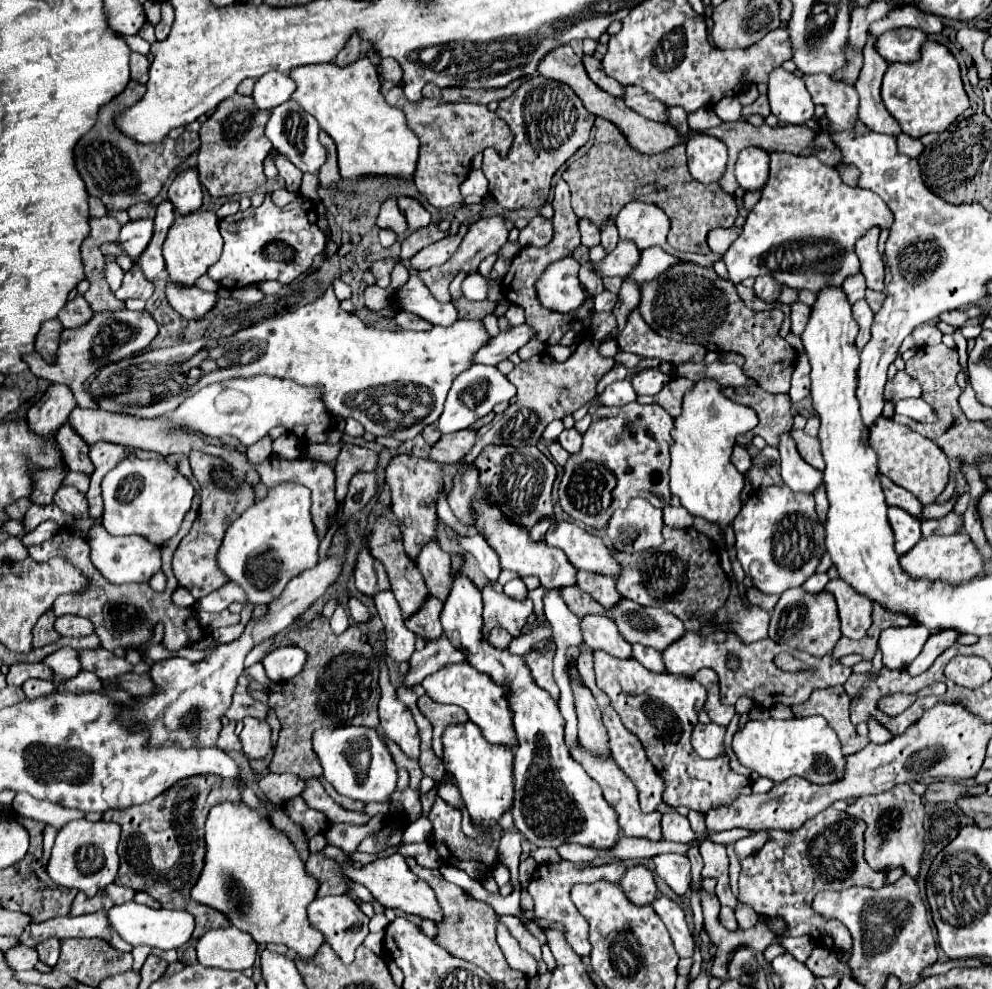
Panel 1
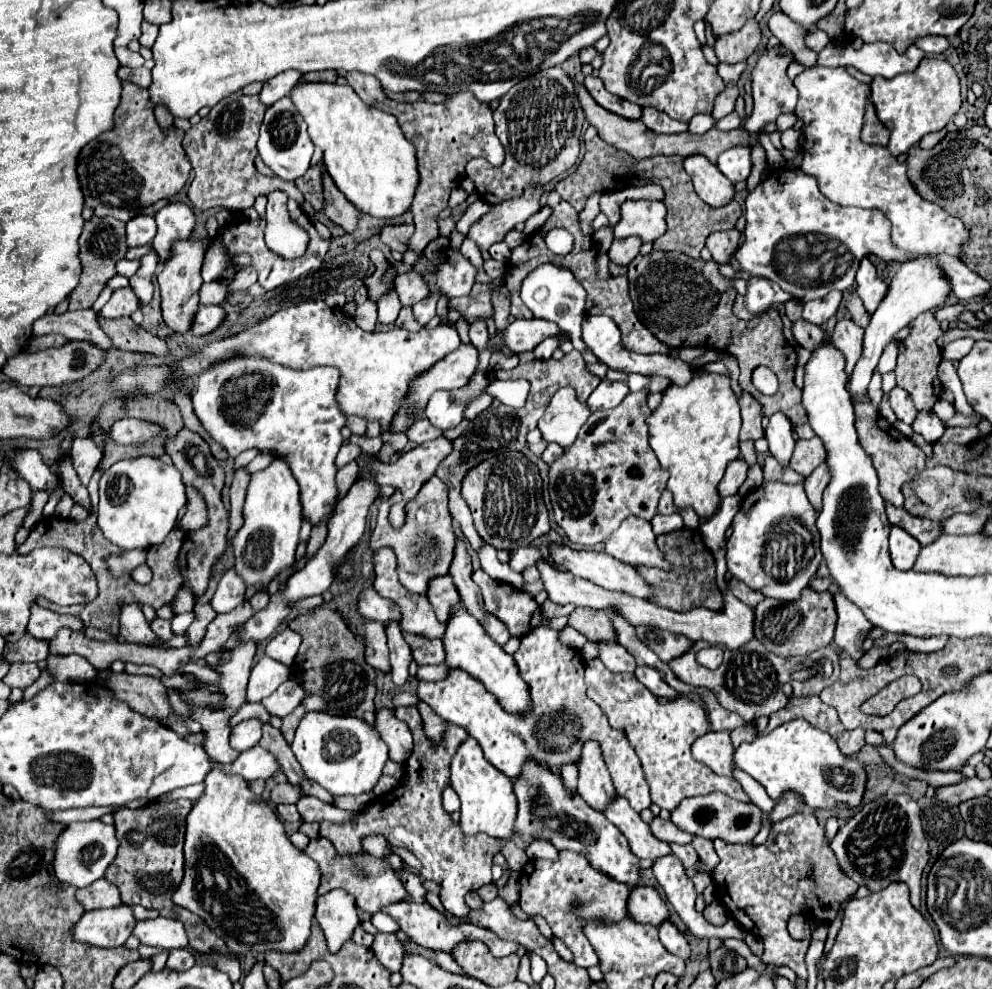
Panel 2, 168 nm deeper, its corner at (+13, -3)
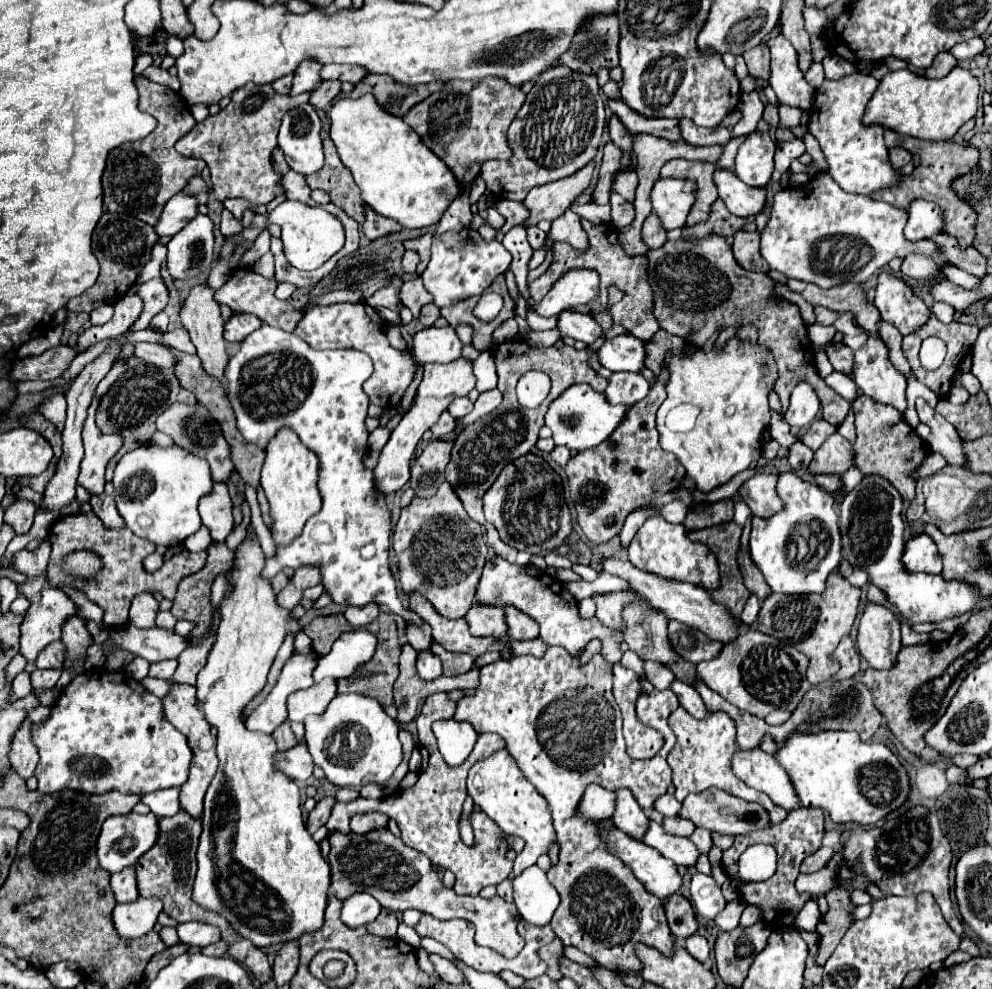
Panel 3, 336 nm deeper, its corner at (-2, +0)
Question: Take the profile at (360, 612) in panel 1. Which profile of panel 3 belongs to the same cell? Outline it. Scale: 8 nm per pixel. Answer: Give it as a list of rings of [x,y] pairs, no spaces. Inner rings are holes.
[[[411,645],[401,647],[399,655],[399,677],[393,687],[393,697],[397,705],[397,721],[407,723],[417,717],[417,707],[427,698],[438,692],[450,692],[451,689],[473,689],[479,683],[479,669],[457,677],[440,676],[432,681],[421,681],[415,669],[417,651]]]

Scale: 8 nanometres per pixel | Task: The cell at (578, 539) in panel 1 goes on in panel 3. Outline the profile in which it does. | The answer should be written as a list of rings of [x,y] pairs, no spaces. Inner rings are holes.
[[[605,557],[605,559],[599,561],[599,567],[605,573],[611,573],[611,575],[617,575],[617,577],[625,579],[631,585],[631,589],[645,595],[649,599],[649,603],[653,607],[661,609],[669,619],[675,619],[675,621],[685,623],[689,627],[695,627],[695,629],[703,631],[705,635],[709,635],[711,639],[717,639],[721,643],[727,643],[727,641],[731,641],[739,635],[739,619],[731,617],[729,611],[725,611],[725,607],[713,603],[711,595],[707,591],[703,591],[703,587],[695,587],[695,585],[689,585],[689,583],[679,583],[675,579],[659,579],[659,575],[639,571],[635,565],[631,565],[629,561],[623,561],[619,557]]]

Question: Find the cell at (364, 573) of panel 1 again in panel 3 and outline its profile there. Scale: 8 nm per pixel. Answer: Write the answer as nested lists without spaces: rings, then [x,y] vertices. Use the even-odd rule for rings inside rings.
[[[407,623],[407,625],[405,625],[405,635],[407,635],[409,645],[411,645],[415,651],[425,651],[425,649],[429,649],[429,643],[431,643],[431,627],[429,627],[429,623],[421,623],[421,625]]]

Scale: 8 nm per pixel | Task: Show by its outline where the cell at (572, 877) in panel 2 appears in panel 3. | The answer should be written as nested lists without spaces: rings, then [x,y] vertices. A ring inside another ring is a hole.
[[[547,647],[543,657],[533,655],[514,656],[511,661],[495,661],[489,665],[483,665],[479,669],[479,685],[475,687],[473,695],[465,695],[457,701],[455,719],[457,721],[469,721],[477,733],[493,731],[503,737],[507,751],[513,755],[517,767],[523,771],[527,781],[535,785],[535,789],[547,799],[549,809],[553,813],[553,827],[557,831],[557,843],[561,847],[559,861],[547,871],[549,883],[557,889],[561,903],[555,909],[555,915],[551,919],[551,927],[555,935],[563,941],[563,945],[575,945],[579,951],[593,957],[603,967],[621,973],[621,971],[639,971],[641,963],[635,957],[633,945],[645,943],[651,945],[665,955],[671,953],[671,931],[667,927],[667,919],[663,913],[663,901],[639,883],[639,879],[613,855],[607,853],[605,845],[597,837],[597,827],[591,819],[575,819],[575,809],[581,801],[581,795],[589,783],[597,783],[605,789],[629,789],[637,803],[649,811],[653,811],[655,801],[665,795],[667,787],[671,785],[671,767],[667,765],[665,757],[675,745],[675,735],[667,725],[667,717],[679,707],[679,699],[673,695],[673,691],[659,691],[643,697],[645,709],[641,715],[653,715],[653,729],[657,729],[663,735],[663,747],[659,753],[651,759],[631,759],[625,751],[625,741],[621,735],[621,713],[619,707],[611,695],[613,675],[611,665],[597,653],[593,655],[585,665],[581,663],[583,653],[571,655],[563,647]],[[559,699],[559,715],[555,713],[555,701]],[[649,705],[653,709],[649,709]],[[547,713],[547,725],[541,725],[541,717]]]

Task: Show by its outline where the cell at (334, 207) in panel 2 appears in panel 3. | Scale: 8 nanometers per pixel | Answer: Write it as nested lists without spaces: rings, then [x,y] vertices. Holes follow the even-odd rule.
[[[365,205],[365,223],[363,223],[363,233],[373,241],[377,237],[383,237],[387,233],[399,231],[401,225],[395,223],[395,219],[387,219],[383,215],[377,215],[375,211],[371,211],[371,207]]]

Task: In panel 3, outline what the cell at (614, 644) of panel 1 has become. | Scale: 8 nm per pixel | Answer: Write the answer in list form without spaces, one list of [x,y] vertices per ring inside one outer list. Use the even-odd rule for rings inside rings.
[[[643,661],[643,669],[645,669],[645,677],[647,677],[647,681],[649,681],[655,689],[659,689],[659,691],[667,689],[669,683],[675,679],[673,671],[671,671],[667,665],[663,665],[663,663]]]

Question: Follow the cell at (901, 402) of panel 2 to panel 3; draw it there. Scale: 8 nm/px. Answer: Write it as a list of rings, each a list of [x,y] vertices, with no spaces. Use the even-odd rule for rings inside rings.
[[[917,399],[915,401],[917,413],[921,423],[931,427],[931,435],[927,439],[929,449],[933,453],[941,453],[949,465],[963,465],[965,457],[961,451],[961,437],[957,435],[955,427],[951,423],[947,423],[925,399]]]

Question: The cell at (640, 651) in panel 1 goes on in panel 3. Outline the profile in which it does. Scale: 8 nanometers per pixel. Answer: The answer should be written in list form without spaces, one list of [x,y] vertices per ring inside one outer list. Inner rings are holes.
[[[673,679],[673,683],[671,683],[669,689],[679,697],[681,707],[685,707],[693,717],[703,719],[703,717],[707,715],[707,709],[705,709],[705,705],[703,705],[701,695],[699,695],[691,685],[687,685],[687,683],[679,681],[679,679]]]

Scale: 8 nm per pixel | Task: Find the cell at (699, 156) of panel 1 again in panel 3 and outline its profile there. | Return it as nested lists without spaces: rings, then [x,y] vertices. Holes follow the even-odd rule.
[[[715,169],[715,185],[719,197],[725,201],[727,209],[733,215],[747,217],[757,215],[765,205],[765,189],[761,187],[747,187],[731,169]]]

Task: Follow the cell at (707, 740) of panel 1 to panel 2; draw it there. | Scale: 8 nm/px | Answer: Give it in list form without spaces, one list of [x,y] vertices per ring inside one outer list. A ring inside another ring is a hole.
[[[708,732],[700,736],[692,746],[692,754],[716,774],[734,778],[734,746],[728,732]]]

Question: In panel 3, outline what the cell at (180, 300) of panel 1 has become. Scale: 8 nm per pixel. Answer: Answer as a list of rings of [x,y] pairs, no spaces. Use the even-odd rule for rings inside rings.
[[[231,315],[225,321],[225,331],[223,337],[225,341],[243,341],[251,331],[261,327],[261,319],[257,315]]]

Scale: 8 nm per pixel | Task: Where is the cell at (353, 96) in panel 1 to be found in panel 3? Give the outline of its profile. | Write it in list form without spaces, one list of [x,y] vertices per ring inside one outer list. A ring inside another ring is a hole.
[[[371,93],[361,95],[359,99],[335,99],[329,105],[331,119],[331,139],[337,147],[337,153],[345,167],[349,167],[357,187],[361,189],[361,197],[369,203],[379,215],[391,217],[399,221],[403,227],[429,227],[435,225],[451,201],[459,195],[457,181],[449,167],[419,139],[419,135],[403,121],[403,117],[391,115],[383,111]]]

